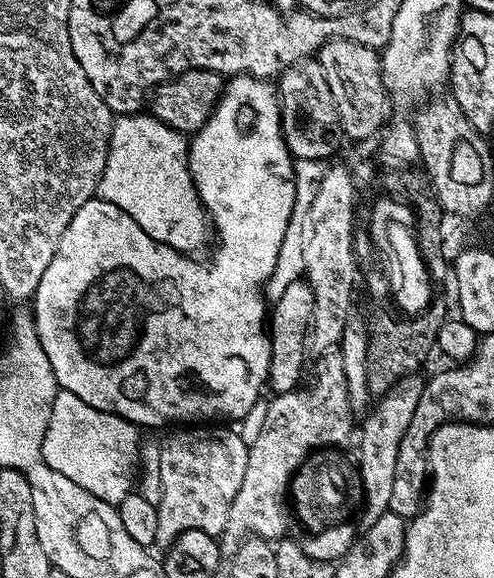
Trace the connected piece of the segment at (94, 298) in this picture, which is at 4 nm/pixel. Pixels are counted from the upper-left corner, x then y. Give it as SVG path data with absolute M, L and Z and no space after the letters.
M233 76L223 85L223 93L211 116L199 127L199 131L190 137L187 150L189 174L195 183L195 189L203 208L207 212L213 232L219 235L219 245L215 248L215 257L211 264L202 264L190 255L173 250L145 234L125 210L113 206L113 202L105 202L92 198L73 214L73 222L61 234L61 242L57 246L57 254L53 254L53 262L41 274L41 282L33 297L33 315L36 324L37 338L49 358L58 387L69 394L77 394L81 402L89 402L102 412L113 412L125 418L130 424L147 428L159 428L162 424L171 426L187 426L192 422L231 422L242 421L249 410L264 395L267 375L269 374L269 354L271 353L271 337L265 331L265 321L269 316L269 308L265 303L265 285L272 279L275 270L280 267L278 255L281 251L282 239L285 238L286 227L289 226L290 215L293 214L295 160L283 141L283 127L279 113L279 93L271 80L262 80L260 76Z

